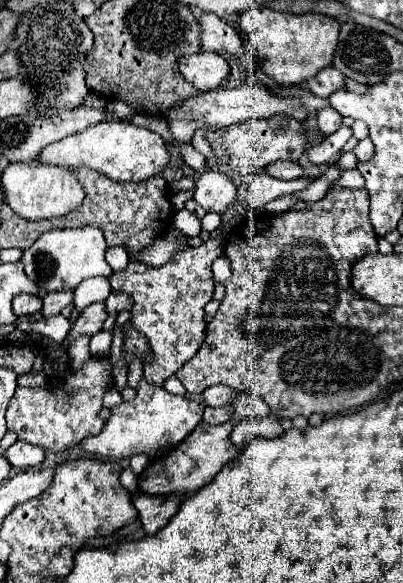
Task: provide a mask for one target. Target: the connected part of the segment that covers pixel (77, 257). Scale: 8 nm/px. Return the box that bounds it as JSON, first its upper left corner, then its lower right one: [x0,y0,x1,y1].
[23,225,113,291]

